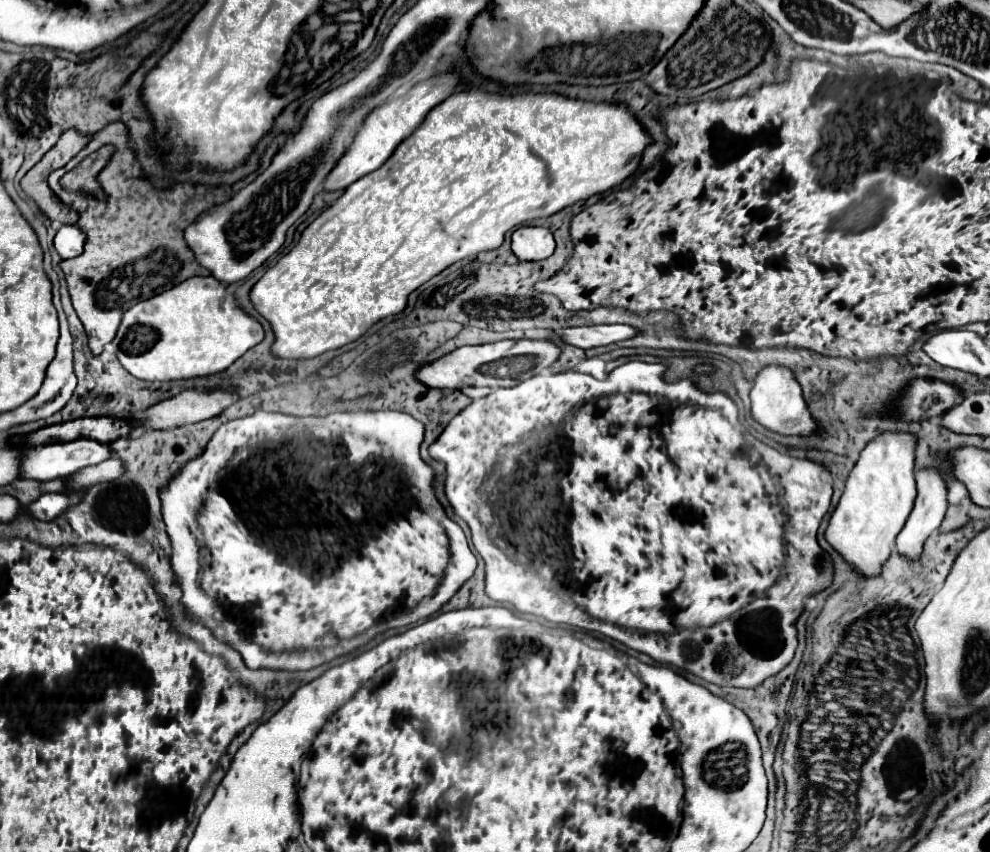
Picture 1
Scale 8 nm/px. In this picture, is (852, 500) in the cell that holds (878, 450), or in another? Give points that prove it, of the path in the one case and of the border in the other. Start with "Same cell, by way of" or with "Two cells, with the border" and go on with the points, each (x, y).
Same cell, by way of (864, 475)

